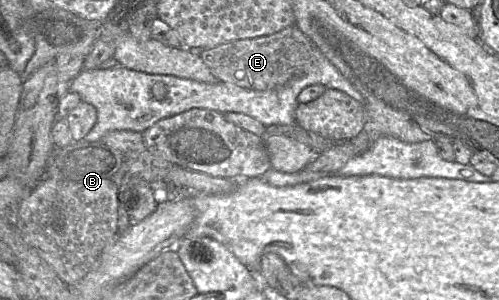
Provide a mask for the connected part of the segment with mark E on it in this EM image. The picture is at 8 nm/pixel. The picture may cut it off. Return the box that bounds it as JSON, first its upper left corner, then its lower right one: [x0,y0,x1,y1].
[200,26,321,91]

